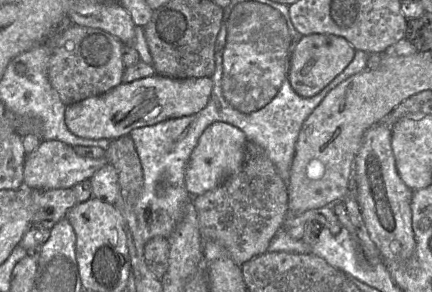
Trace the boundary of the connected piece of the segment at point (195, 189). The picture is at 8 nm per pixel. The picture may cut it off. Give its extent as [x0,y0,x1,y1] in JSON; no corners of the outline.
[185,122,248,198]

